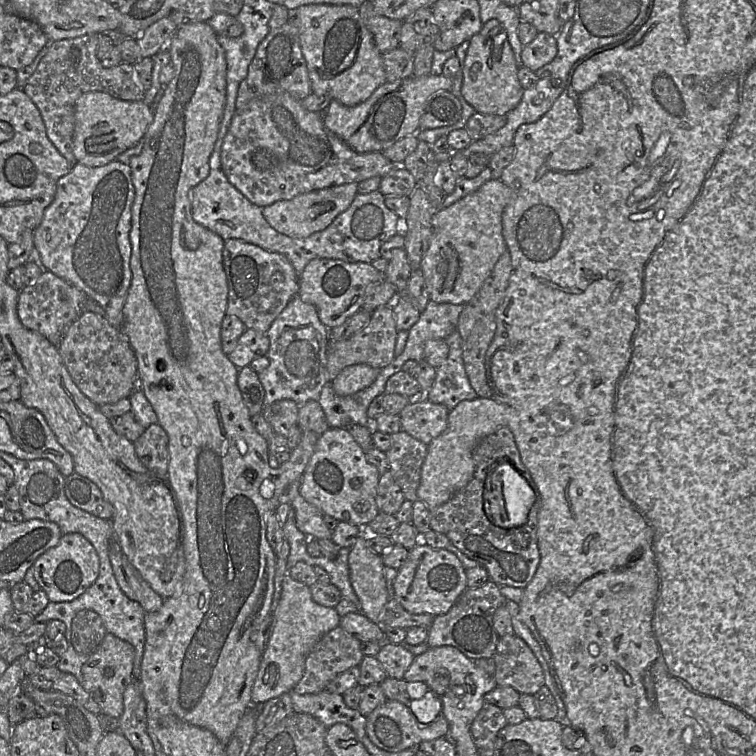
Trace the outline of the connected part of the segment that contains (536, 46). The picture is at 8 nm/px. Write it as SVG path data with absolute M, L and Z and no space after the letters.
M538 32L532 42L523 46L521 52L522 66L535 73L555 58L557 49L557 35Z

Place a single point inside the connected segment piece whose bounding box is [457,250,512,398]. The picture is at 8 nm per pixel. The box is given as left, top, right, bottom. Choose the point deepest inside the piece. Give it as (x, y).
(477, 321)

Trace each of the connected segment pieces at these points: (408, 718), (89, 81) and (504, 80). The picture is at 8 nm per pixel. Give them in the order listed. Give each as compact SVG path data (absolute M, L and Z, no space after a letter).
M387 700L366 717L366 733L378 748L394 753L407 750L425 741L444 738L448 732L448 722L440 712L430 723L420 724L411 709L398 701Z
M87 34L75 38L49 41L46 55L22 88L38 108L49 140L72 164L77 161L72 152L75 123L75 103L84 93L101 91L124 101L143 101L145 91L135 79L134 65L124 63L103 67L97 57L99 34Z
M490 19L469 41L463 70L462 96L476 112L506 115L519 104L524 92L506 29L499 20Z

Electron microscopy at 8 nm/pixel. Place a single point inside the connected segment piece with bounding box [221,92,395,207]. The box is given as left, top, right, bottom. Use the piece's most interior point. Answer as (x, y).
(275, 149)

